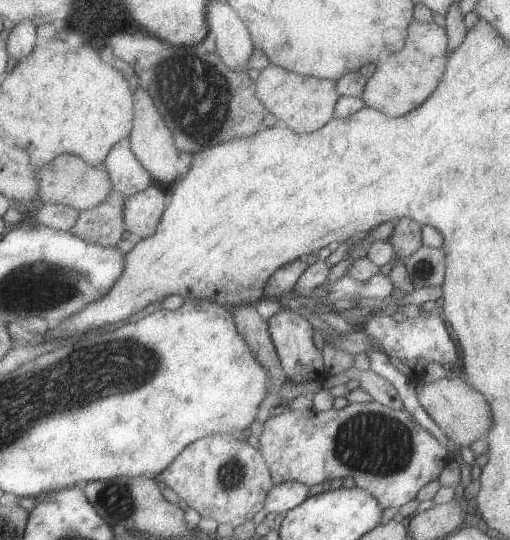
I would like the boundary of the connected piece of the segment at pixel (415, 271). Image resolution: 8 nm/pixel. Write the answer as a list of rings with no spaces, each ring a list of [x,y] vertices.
[[[423,246],[410,257],[406,257],[404,264],[414,288],[443,286],[446,255],[442,248]]]

